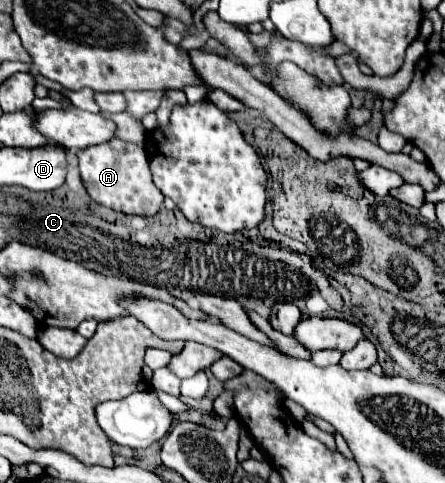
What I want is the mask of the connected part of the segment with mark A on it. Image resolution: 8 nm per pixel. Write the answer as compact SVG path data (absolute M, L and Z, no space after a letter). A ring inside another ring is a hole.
M114 138L114 142L82 150L78 154L78 160L82 184L96 204L112 208L122 214L138 214L138 216L154 216L162 208L164 196L152 182L144 148Z

